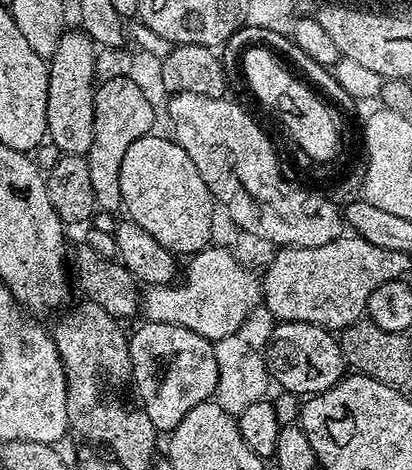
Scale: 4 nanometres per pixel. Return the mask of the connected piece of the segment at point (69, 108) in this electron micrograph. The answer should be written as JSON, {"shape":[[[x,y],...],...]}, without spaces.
{"shape":[[[66,31],[58,43],[58,51],[50,59],[48,65],[48,98],[46,99],[46,123],[48,124],[47,140],[53,141],[64,155],[87,154],[90,143],[94,139],[94,101],[98,82],[96,80],[95,41],[91,41],[83,31]]]}

